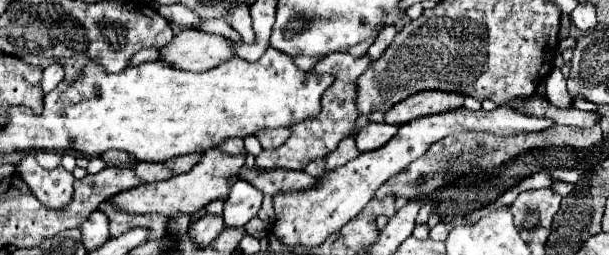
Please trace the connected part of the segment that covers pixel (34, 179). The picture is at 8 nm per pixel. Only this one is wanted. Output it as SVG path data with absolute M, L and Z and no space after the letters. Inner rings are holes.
M29 153L17 165L17 173L21 175L21 179L25 179L29 189L35 193L35 197L43 205L49 205L53 209L61 209L71 203L75 179L61 165L55 169L43 169L35 161L35 157Z

